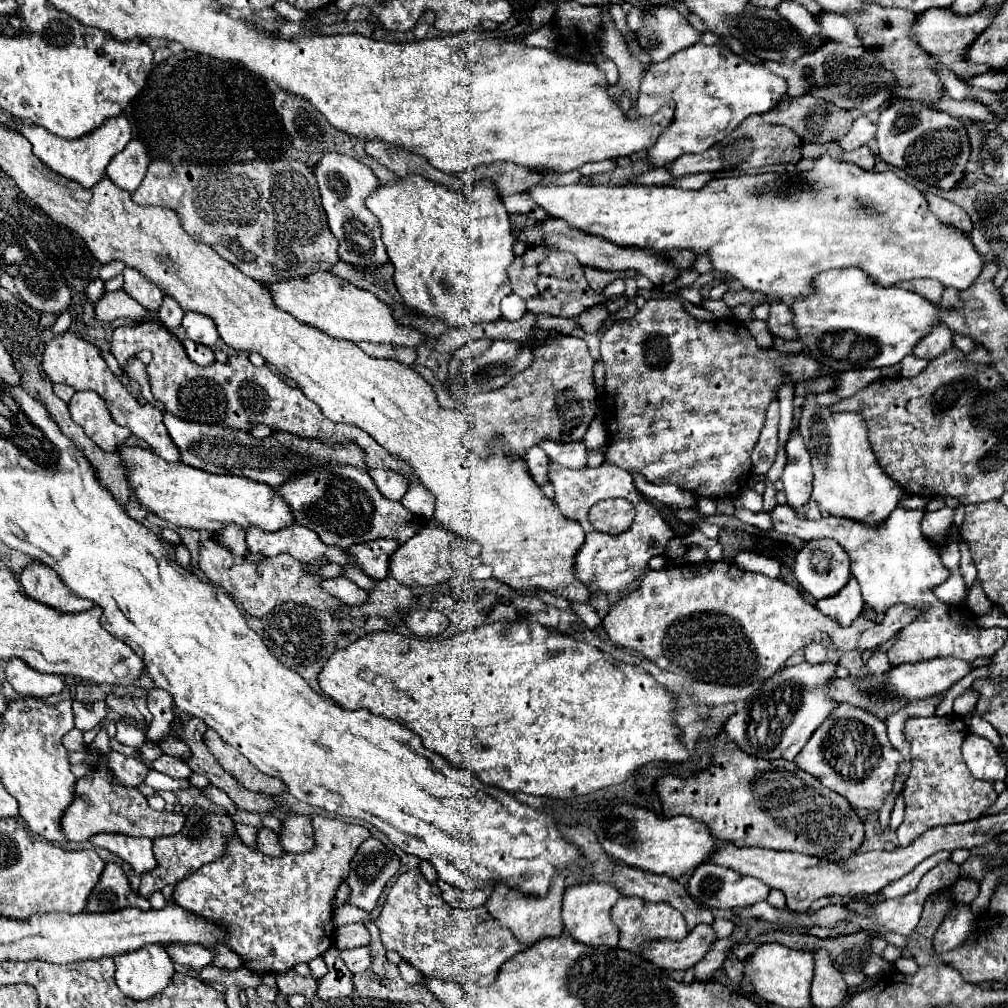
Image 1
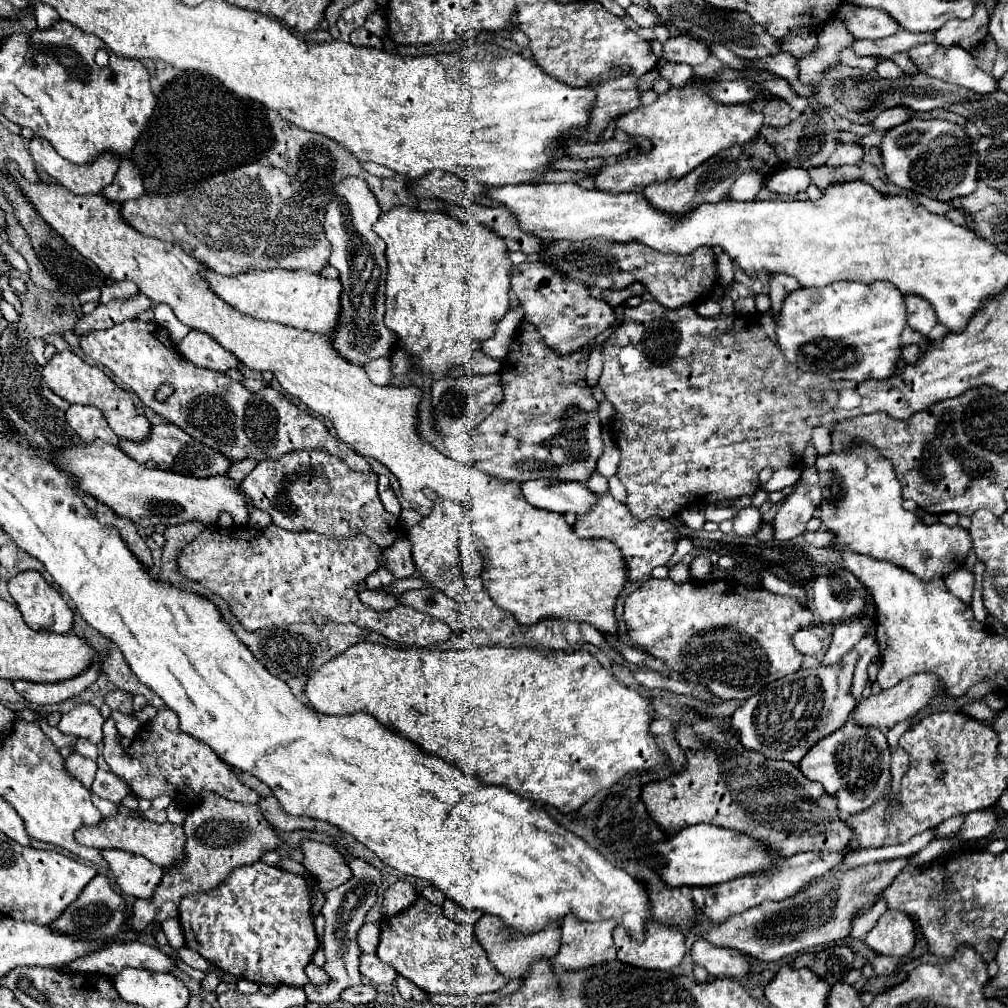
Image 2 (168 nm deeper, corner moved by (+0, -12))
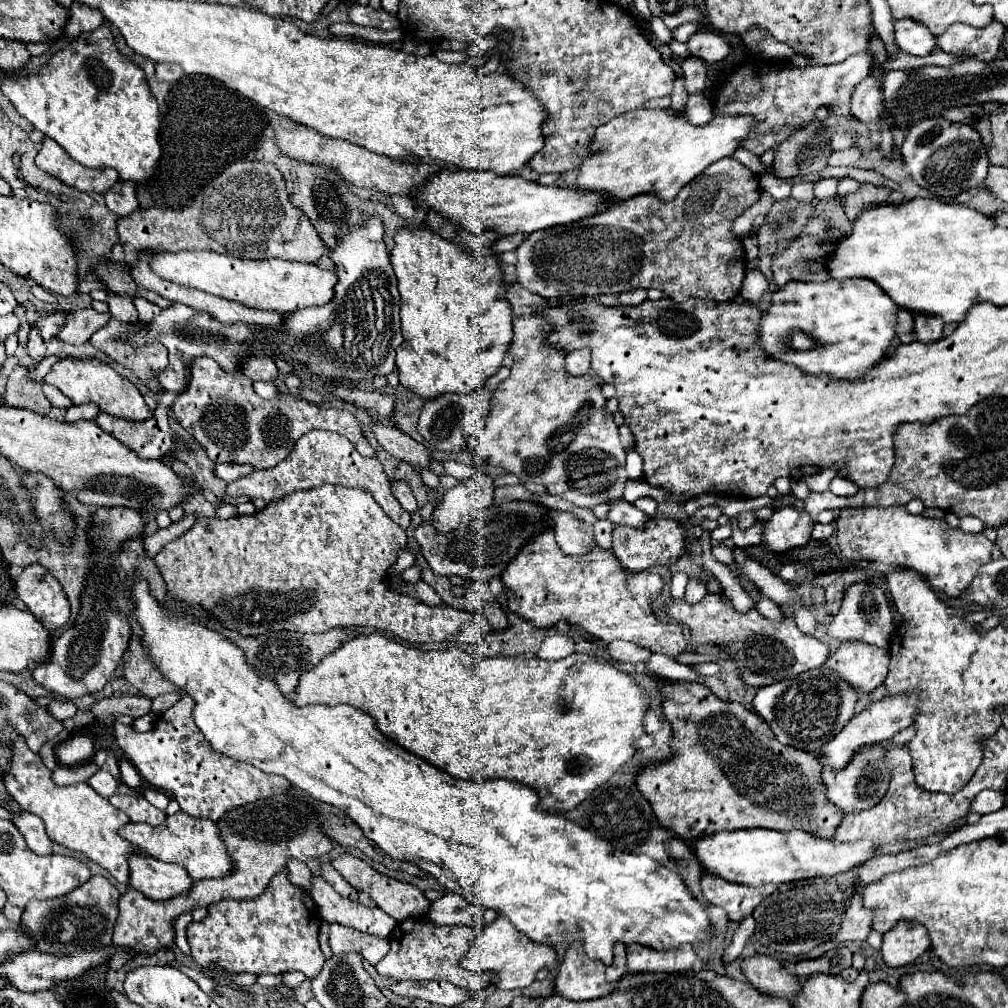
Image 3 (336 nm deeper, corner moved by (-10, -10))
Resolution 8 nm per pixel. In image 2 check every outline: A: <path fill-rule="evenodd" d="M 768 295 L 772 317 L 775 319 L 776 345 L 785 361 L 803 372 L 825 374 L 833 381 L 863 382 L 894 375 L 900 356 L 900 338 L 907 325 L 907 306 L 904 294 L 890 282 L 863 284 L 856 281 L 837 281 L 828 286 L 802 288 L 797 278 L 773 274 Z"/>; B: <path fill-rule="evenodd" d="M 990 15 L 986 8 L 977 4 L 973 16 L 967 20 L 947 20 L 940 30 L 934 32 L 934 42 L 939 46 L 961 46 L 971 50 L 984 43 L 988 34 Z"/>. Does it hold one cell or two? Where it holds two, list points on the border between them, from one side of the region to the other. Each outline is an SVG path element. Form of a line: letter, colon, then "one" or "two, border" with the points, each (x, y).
A: two, border (799, 288), (794, 289), (783, 300), (778, 314), (774, 317)
B: one

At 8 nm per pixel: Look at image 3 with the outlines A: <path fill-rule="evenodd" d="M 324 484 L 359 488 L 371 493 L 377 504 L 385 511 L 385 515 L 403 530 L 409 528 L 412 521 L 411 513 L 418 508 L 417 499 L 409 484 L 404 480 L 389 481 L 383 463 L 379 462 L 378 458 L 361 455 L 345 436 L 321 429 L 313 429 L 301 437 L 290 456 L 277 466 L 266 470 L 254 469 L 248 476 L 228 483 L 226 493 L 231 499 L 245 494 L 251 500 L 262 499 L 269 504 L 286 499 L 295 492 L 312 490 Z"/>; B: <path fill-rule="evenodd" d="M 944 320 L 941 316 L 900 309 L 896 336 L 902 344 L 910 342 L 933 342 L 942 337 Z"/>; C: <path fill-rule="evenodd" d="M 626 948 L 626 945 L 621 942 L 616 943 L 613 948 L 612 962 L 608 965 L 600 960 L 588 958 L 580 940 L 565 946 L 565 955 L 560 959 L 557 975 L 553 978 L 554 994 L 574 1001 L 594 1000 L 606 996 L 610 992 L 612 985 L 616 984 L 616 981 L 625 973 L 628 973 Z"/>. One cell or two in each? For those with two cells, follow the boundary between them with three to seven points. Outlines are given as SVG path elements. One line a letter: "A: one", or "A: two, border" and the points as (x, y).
A: two, border (390, 481), (389, 485), (392, 496), (410, 513)
B: two, border (915, 312), (913, 314), (913, 329), (918, 340)
C: one

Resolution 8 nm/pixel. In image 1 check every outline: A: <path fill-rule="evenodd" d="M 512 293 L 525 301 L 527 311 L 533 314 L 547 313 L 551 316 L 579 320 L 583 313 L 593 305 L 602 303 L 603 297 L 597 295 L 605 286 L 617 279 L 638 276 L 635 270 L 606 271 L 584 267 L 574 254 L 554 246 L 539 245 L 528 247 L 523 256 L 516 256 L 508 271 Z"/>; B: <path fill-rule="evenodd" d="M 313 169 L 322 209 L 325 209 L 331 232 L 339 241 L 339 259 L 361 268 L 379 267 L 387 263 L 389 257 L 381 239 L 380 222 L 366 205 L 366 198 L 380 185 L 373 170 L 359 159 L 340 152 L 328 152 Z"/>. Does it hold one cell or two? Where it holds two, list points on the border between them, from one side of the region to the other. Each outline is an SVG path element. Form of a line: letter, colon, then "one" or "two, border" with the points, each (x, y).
A: two, border (584, 267), (585, 281), (595, 292)
B: one

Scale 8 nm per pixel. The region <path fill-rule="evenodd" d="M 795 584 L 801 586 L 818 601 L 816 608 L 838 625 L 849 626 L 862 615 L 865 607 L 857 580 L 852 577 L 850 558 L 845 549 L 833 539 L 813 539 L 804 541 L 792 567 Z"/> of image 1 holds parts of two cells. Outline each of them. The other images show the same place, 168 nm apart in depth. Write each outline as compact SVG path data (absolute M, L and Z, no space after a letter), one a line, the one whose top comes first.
M813 539L804 541L799 549L792 567L795 584L801 586L806 592L811 594L817 601L823 598L832 597L832 594L840 593L845 584L852 577L850 569L850 558L845 553L845 549L833 539Z
M854 577L849 578L840 593L832 594L832 597L823 598L816 604L816 608L824 616L833 619L843 627L847 627L853 621L856 621L862 615L864 607L859 583Z

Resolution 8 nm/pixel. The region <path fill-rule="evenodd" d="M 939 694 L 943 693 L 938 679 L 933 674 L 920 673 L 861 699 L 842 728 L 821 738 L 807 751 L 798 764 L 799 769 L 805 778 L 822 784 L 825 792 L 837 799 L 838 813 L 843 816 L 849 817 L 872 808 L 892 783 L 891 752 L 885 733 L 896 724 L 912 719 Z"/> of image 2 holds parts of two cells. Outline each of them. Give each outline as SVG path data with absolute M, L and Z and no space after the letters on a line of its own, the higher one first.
M920 673L905 678L905 680L887 690L881 689L878 694L871 694L868 698L861 699L851 712L849 720L857 724L857 726L874 728L887 733L896 724L912 719L939 694L943 693L938 679L933 674Z
M849 720L842 728L814 744L798 765L805 778L822 784L825 792L837 799L838 813L849 817L880 801L884 790L892 783L890 764L891 752L885 733L857 726Z

